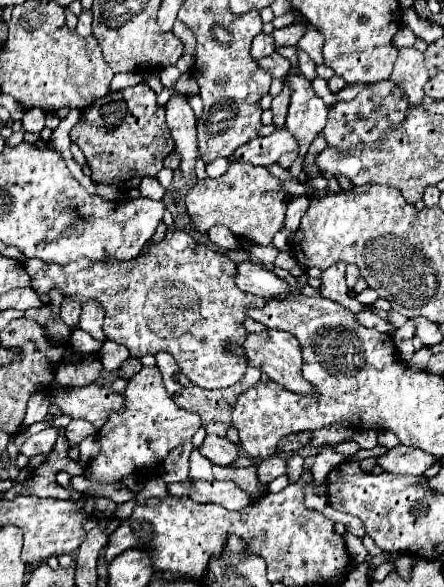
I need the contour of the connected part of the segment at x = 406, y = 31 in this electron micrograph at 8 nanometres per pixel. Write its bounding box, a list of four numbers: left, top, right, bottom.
[393,26,417,48]

